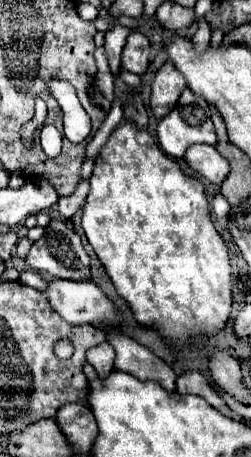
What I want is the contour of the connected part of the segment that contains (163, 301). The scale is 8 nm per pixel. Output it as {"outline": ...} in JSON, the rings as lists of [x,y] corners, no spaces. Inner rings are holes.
{"outline":[[[121,122],[113,130],[113,134],[109,136],[109,140],[105,142],[105,146],[101,148],[101,152],[97,156],[97,164],[95,164],[95,170],[93,170],[93,176],[91,176],[89,182],[91,182],[91,192],[89,192],[89,196],[85,200],[85,206],[83,206],[83,232],[89,240],[89,244],[93,246],[97,258],[101,260],[105,272],[109,274],[117,294],[121,298],[125,298],[125,302],[133,310],[133,316],[135,316],[137,324],[157,330],[173,350],[181,350],[193,336],[211,336],[211,334],[217,334],[217,332],[225,330],[225,324],[227,324],[227,320],[231,316],[231,310],[233,310],[231,264],[229,264],[227,246],[225,246],[223,238],[217,234],[217,230],[211,222],[209,204],[207,204],[207,196],[203,192],[201,182],[185,176],[181,172],[181,168],[177,166],[177,162],[171,160],[169,156],[165,156],[165,152],[161,152],[159,146],[155,146],[153,136],[147,130],[137,130],[135,124],[131,124],[131,122]]]}

